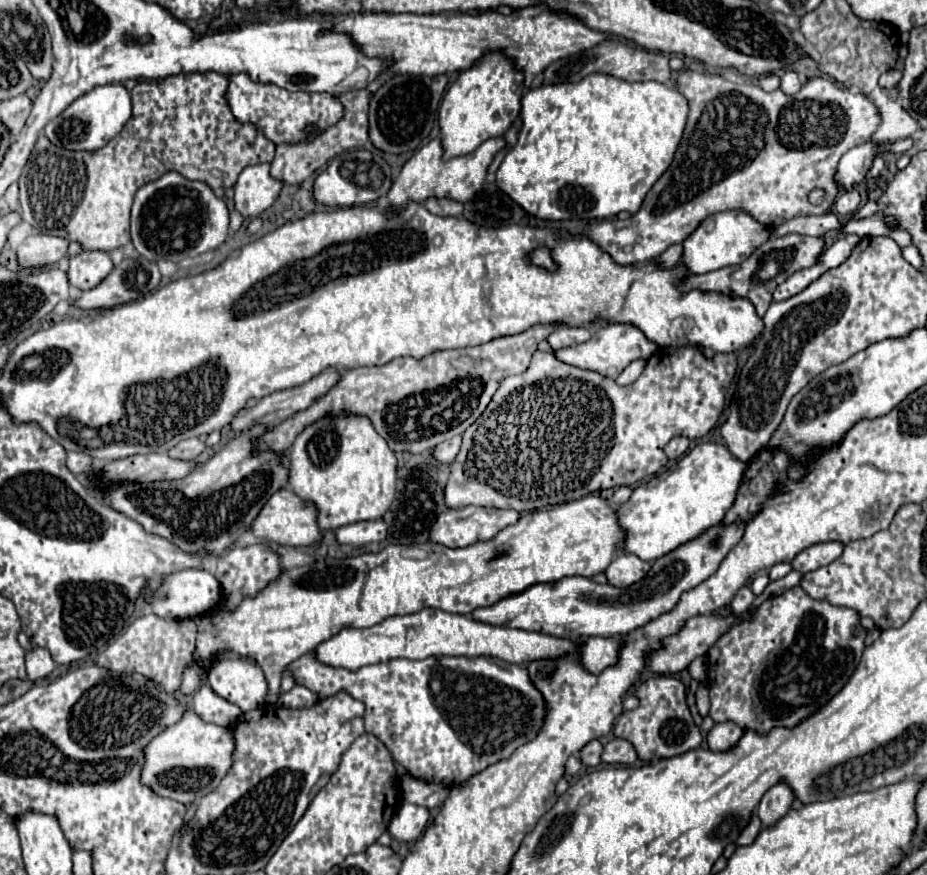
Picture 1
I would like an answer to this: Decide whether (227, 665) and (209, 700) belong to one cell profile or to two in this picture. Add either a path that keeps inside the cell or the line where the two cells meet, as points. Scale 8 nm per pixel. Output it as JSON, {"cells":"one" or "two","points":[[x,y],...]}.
{"cells":"two","points":[[207,683],[218,696],[238,706],[243,713]]}

